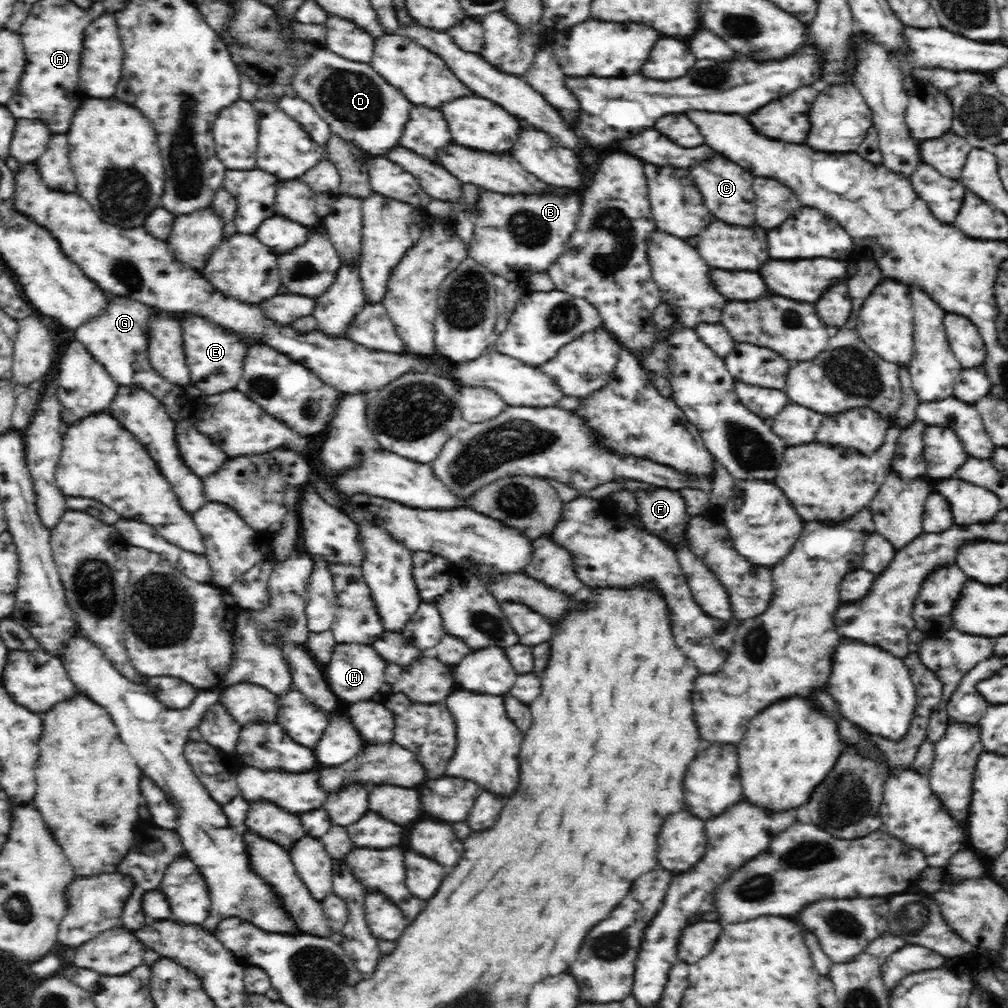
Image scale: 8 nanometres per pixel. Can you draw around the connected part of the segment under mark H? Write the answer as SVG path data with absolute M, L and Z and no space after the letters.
M337 643L332 658L324 666L323 673L330 690L338 698L348 702L360 702L360 700L368 700L380 690L380 686L384 684L384 668L386 662L372 646L362 643Z

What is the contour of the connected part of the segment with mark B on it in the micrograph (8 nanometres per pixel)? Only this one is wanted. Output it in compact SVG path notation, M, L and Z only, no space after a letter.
M552 185L552 190L544 190L544 192L536 192L536 194L500 194L494 191L485 191L479 189L475 202L475 214L474 214L474 229L473 238L469 243L468 255L474 259L475 262L482 264L490 273L494 276L502 275L506 279L516 279L517 281L525 281L529 274L536 272L547 272L550 268L550 264L556 262L558 258L564 253L565 246L568 246L568 240L571 238L571 234L576 230L576 222L580 216L580 202L581 198L577 195L574 189L564 189L563 192L555 190L556 186Z

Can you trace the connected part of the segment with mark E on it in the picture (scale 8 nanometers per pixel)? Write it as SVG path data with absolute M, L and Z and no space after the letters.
M184 318L180 322L184 361L191 371L191 384L202 390L203 394L220 394L236 389L244 370L244 356L249 349L246 343L240 342L240 336L207 318Z

